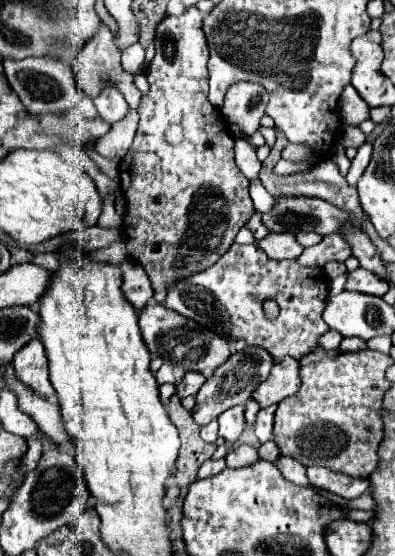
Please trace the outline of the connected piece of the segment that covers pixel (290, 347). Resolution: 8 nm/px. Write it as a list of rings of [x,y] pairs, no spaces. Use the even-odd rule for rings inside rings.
[[[234,243],[226,255],[222,255],[210,269],[204,269],[202,273],[194,273],[194,277],[188,277],[186,281],[174,281],[170,285],[170,293],[166,293],[164,307],[196,319],[200,325],[214,329],[220,335],[230,335],[234,339],[246,339],[248,345],[260,345],[264,347],[274,359],[280,357],[296,357],[302,359],[306,353],[310,353],[316,345],[318,339],[330,329],[324,319],[324,301],[328,297],[328,277],[324,275],[322,269],[314,267],[302,267],[296,261],[270,261],[258,245],[238,245]],[[264,299],[274,299],[280,305],[280,315],[274,321],[268,321],[262,311],[262,301]]]

